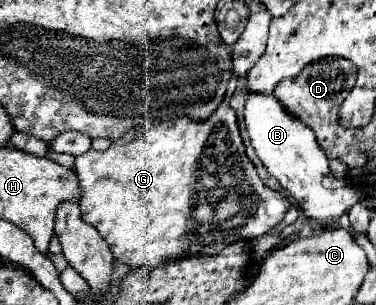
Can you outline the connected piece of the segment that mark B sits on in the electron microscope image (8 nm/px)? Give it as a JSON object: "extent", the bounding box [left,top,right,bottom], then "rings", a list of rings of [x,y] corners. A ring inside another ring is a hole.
{"extent":[245,93,359,229],"rings":[[[249,93],[245,105],[245,123],[249,139],[257,151],[257,157],[263,161],[267,171],[281,183],[283,189],[299,203],[299,209],[309,219],[313,229],[329,229],[339,217],[359,201],[359,189],[349,185],[349,181],[339,181],[329,169],[329,159],[319,147],[315,133],[303,125],[299,119],[293,119],[273,95]]]}

